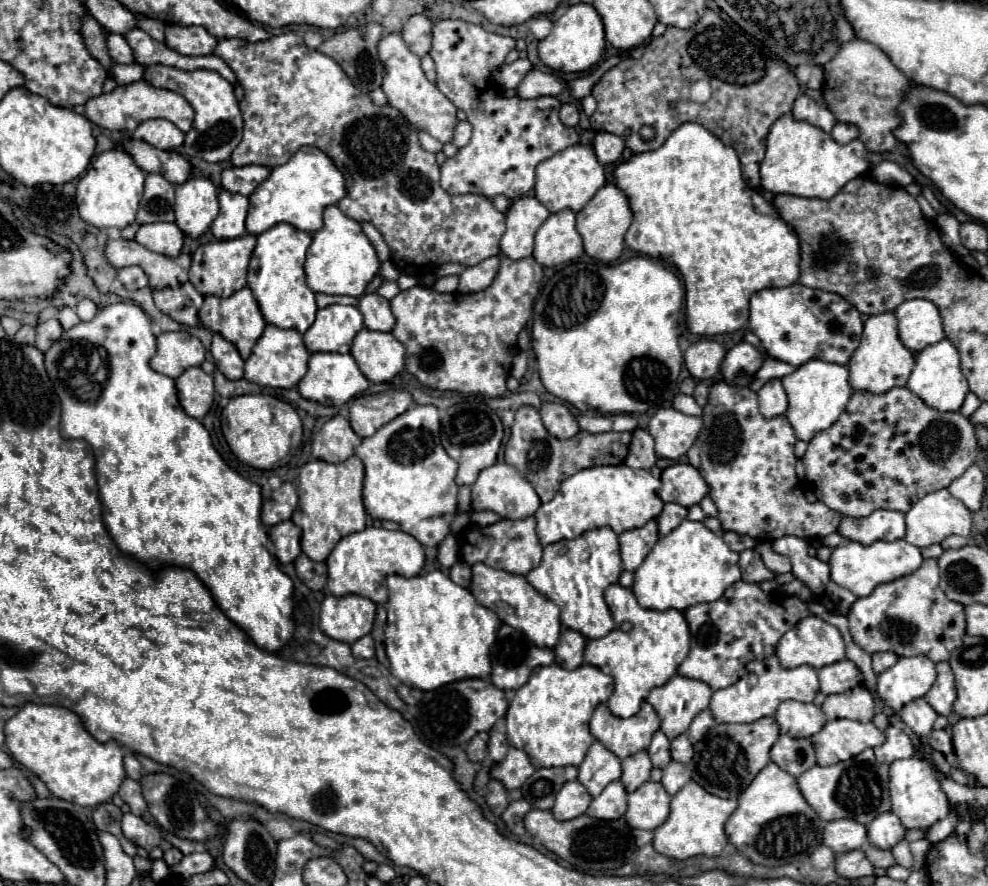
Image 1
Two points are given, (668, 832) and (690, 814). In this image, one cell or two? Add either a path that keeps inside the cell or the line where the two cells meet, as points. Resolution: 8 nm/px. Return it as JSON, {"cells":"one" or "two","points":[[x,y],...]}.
{"cells":"one","points":[[667,831]]}

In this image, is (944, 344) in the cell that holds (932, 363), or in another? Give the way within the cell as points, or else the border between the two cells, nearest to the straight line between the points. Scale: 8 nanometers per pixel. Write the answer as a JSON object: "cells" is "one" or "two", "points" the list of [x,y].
{"cells":"one","points":[[927,360]]}

